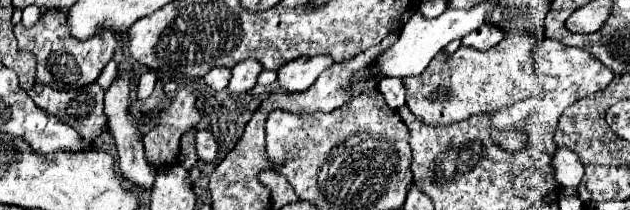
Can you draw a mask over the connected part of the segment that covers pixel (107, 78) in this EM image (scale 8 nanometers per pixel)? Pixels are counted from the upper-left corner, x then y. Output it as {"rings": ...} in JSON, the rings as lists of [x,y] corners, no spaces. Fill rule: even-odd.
{"rings":[[[110,61],[110,63],[104,67],[104,71],[100,73],[100,77],[98,77],[100,87],[106,91],[106,89],[110,87],[110,83],[116,79],[116,75],[118,75],[118,65],[116,65],[116,61]]]}

